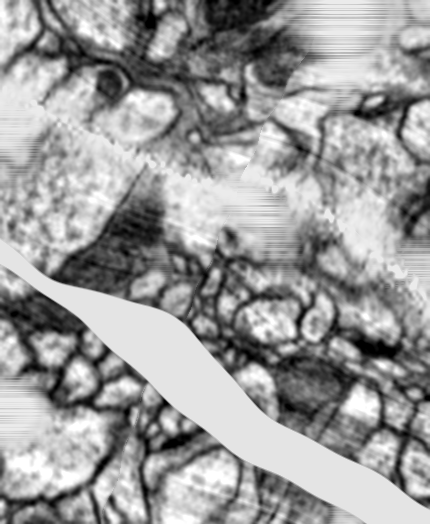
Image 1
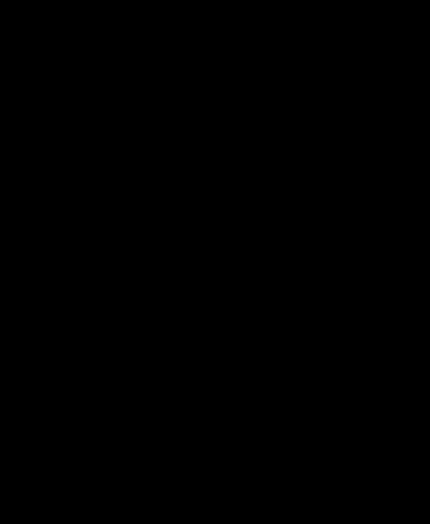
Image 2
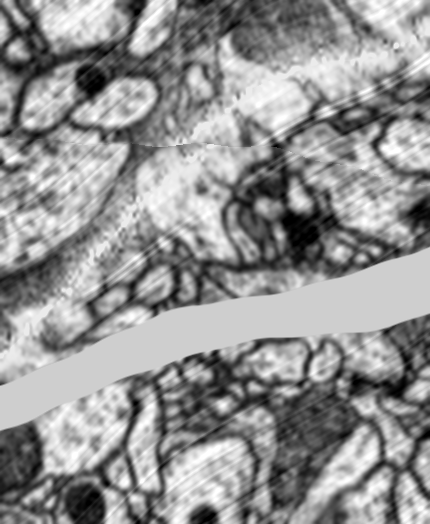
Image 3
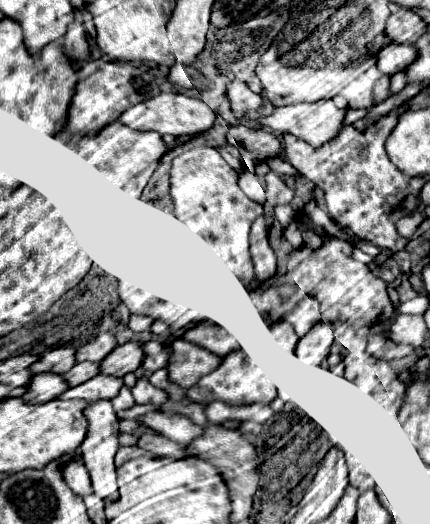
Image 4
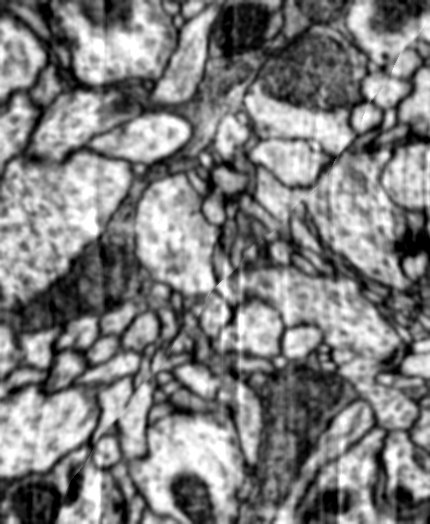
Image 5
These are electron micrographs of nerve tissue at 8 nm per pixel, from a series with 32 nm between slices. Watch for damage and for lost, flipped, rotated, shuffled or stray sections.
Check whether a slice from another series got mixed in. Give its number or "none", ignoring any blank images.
none

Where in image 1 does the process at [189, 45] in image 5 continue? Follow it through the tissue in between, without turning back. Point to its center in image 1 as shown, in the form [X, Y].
[173, 28]

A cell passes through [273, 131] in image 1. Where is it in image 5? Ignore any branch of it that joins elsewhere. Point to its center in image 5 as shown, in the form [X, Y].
[225, 183]

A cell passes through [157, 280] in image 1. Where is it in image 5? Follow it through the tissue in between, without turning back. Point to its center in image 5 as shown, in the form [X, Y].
[115, 322]

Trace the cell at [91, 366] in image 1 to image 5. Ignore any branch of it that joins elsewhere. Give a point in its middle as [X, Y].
[67, 368]

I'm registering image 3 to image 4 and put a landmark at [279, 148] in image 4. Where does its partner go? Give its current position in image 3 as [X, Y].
[239, 139]

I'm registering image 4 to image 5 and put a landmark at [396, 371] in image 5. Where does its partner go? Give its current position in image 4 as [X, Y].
[386, 339]

